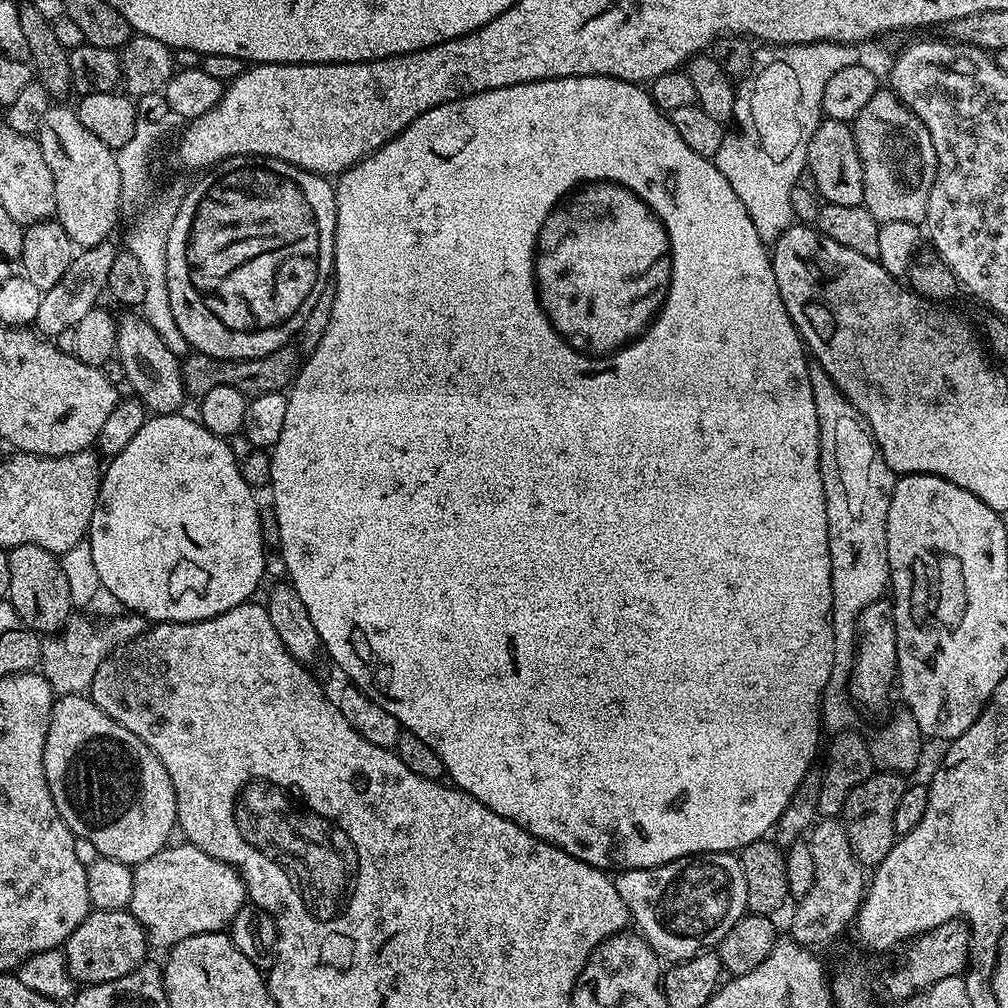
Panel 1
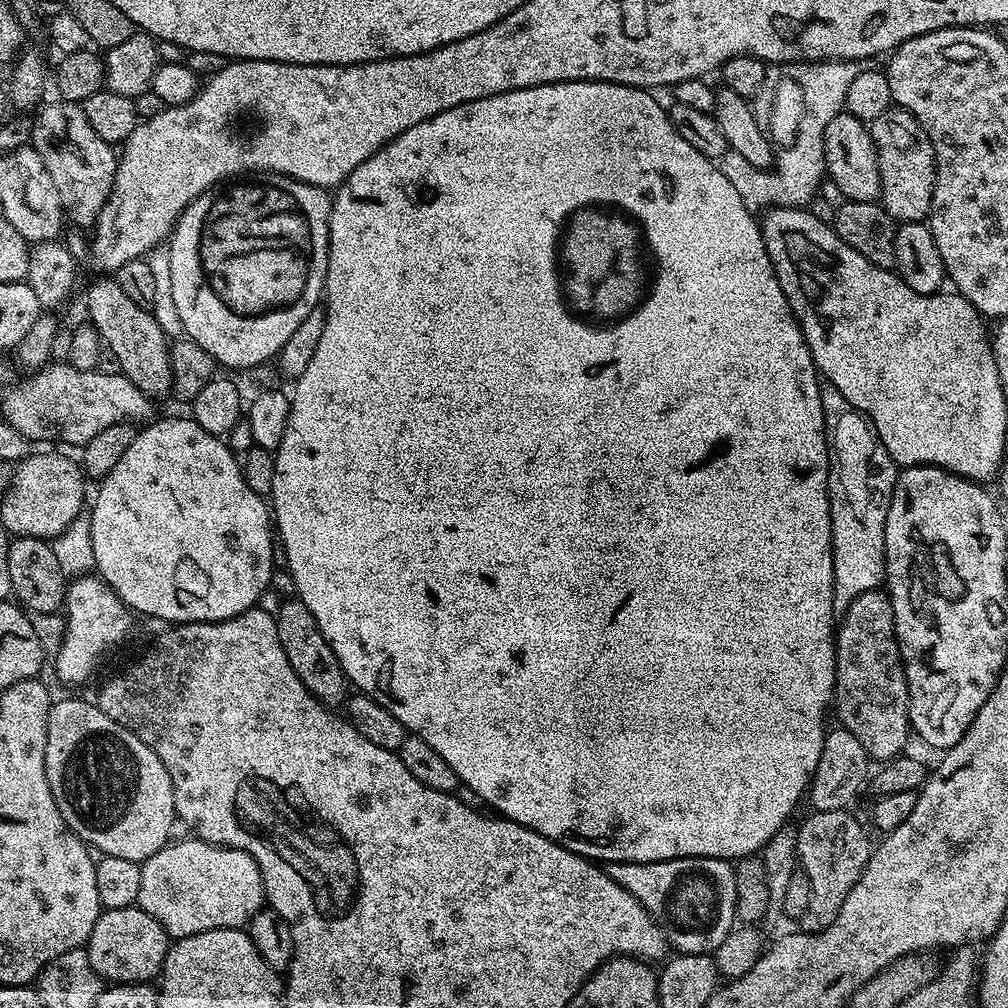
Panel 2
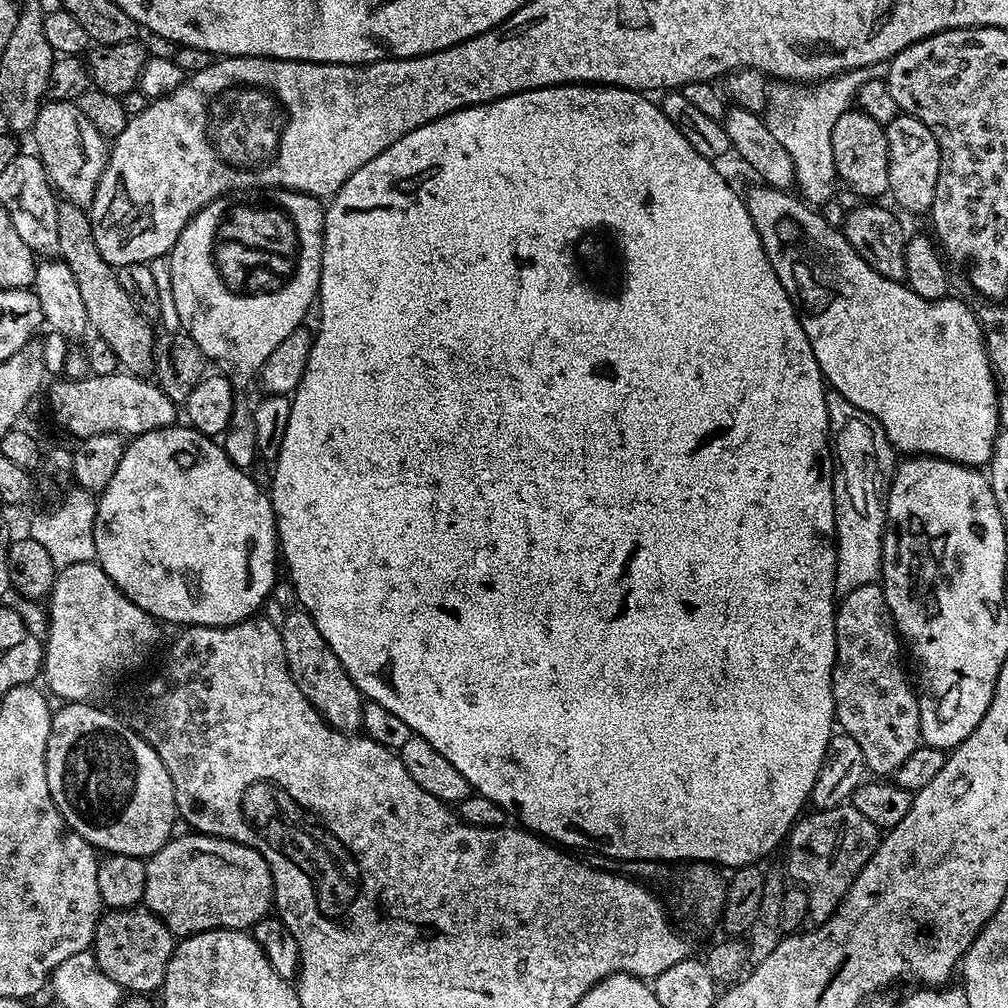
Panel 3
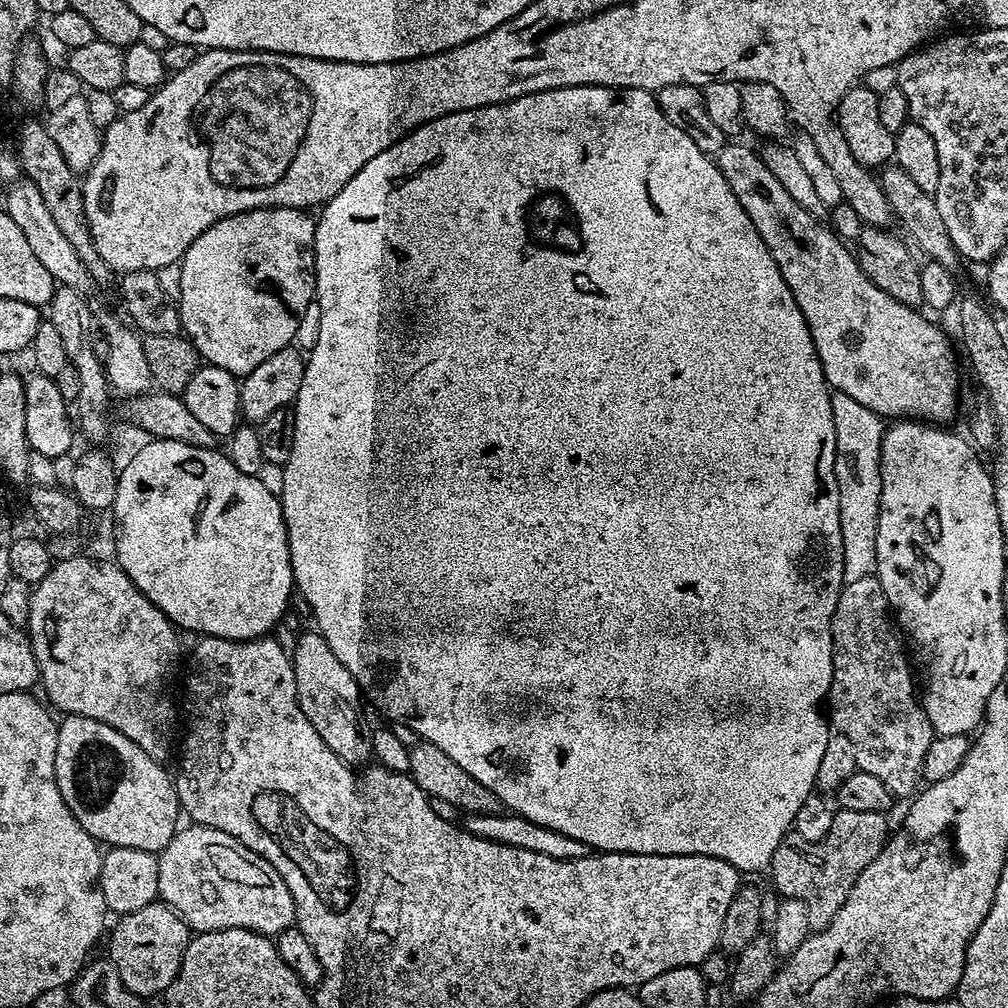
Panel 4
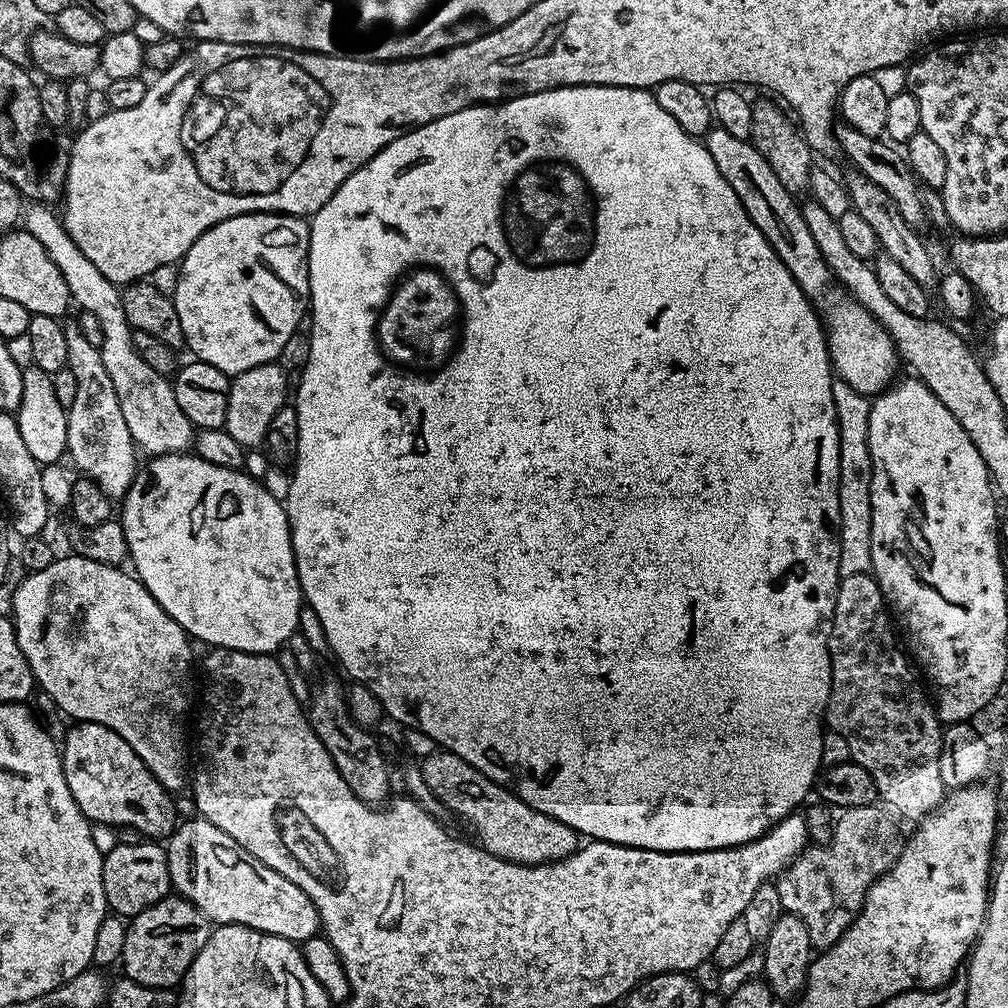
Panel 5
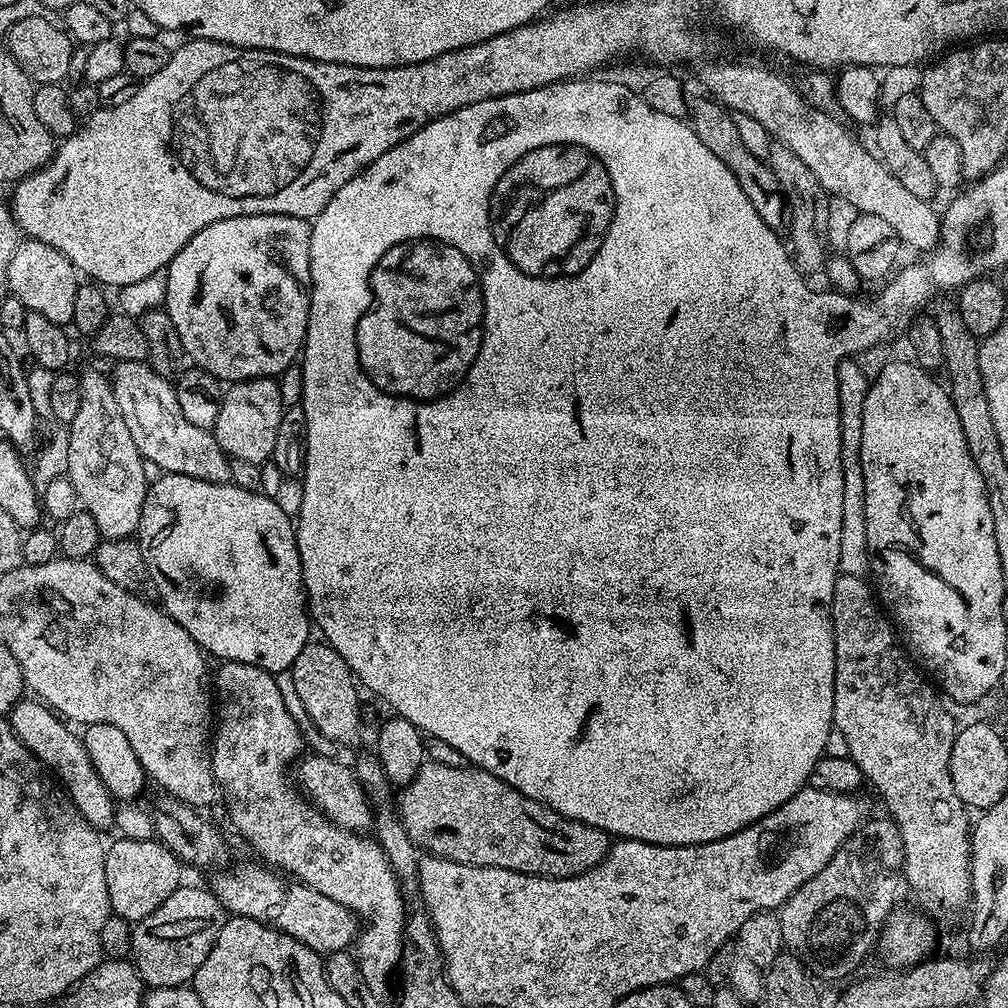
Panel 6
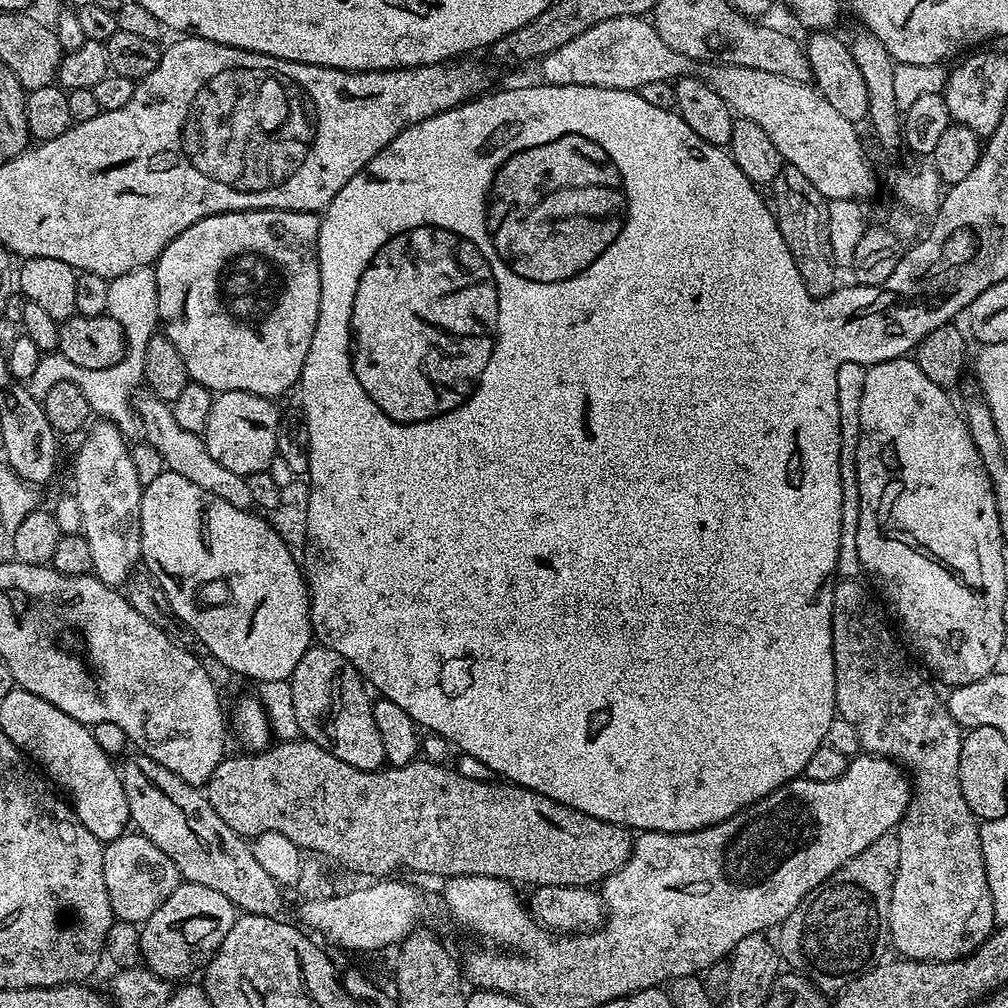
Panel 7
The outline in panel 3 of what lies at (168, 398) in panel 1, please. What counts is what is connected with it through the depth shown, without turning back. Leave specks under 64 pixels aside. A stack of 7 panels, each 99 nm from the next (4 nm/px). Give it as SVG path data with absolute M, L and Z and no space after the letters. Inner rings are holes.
M67 202L58 203L58 242L59 259L74 270L78 282L78 291L82 293L82 303L86 305L86 314L91 331L102 338L114 350L120 359L120 368L133 376L143 377L154 368L157 337L152 336L149 317L143 316L134 306L130 294L118 286L116 268L102 258L98 242L94 238L91 215L81 205Z

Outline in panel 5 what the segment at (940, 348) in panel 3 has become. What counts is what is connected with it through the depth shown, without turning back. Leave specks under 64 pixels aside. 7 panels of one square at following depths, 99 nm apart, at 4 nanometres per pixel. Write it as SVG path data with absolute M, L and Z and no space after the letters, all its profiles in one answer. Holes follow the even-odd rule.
M713 126L708 129L702 143L708 149L710 158L714 158L714 166L722 170L722 178L726 178L734 194L738 194L738 202L742 202L746 214L750 214L750 222L762 230L766 242L774 246L774 254L782 258L782 266L794 274L798 286L802 286L802 290L818 309L820 319L824 322L828 356L832 360L835 375L854 386L854 390L863 396L872 398L883 392L897 375L896 343L890 333L858 301L833 281L832 272L822 258L822 250L818 250L810 234L810 226L806 226L801 205L796 205L797 197L788 192L782 182L778 182L778 174L770 170L770 162L758 154L751 139L734 138L730 130Z

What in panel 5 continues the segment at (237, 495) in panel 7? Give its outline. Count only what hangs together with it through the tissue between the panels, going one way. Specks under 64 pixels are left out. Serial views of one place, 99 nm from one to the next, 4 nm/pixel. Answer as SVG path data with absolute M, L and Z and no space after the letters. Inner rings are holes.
M36 202L23 213L23 231L34 234L38 242L42 242L42 250L54 258L54 266L62 270L62 278L66 278L66 286L72 295L71 303L76 304L84 312L92 315L91 319L102 326L102 342L99 350L102 354L102 366L106 366L106 374L110 374L110 382L114 382L114 394L118 394L118 406L122 406L122 418L126 418L126 426L130 430L132 440L141 453L148 452L149 457L165 456L171 452L187 452L194 444L194 425L182 414L182 406L178 406L178 398L174 398L172 380L150 366L132 340L133 331L126 318L126 310L122 310L121 289L111 284L74 246L63 219L51 212L51 207Z

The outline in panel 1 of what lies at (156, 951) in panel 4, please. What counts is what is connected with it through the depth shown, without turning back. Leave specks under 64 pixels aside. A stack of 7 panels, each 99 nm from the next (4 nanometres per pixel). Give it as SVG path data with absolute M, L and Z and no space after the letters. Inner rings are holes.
M128 910L89 911L88 916L70 934L62 951L73 980L81 985L101 984L114 978L130 974L139 964L145 963L144 956L150 949L150 941L144 928Z

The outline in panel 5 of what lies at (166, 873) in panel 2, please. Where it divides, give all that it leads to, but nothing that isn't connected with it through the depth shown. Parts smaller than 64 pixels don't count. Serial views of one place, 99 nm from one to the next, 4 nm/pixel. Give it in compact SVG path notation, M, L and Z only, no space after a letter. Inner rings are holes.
M195 818L179 825L172 835L167 837L166 851L168 853L168 865L170 866L170 878L173 889L184 899L190 901L213 925L241 924L247 928L253 928L266 934L274 934L278 938L286 938L293 942L303 942L321 931L318 910L314 910L314 902L302 894L290 878L282 878L270 866L258 862L254 854L250 854L230 834L222 834L218 826L214 826L209 820Z

